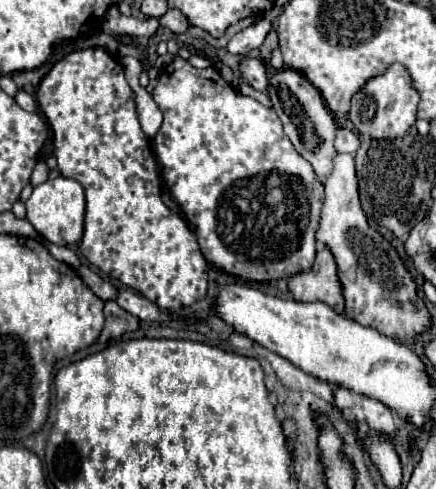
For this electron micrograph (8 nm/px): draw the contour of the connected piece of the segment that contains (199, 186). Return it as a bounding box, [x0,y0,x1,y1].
[152,40,324,282]

